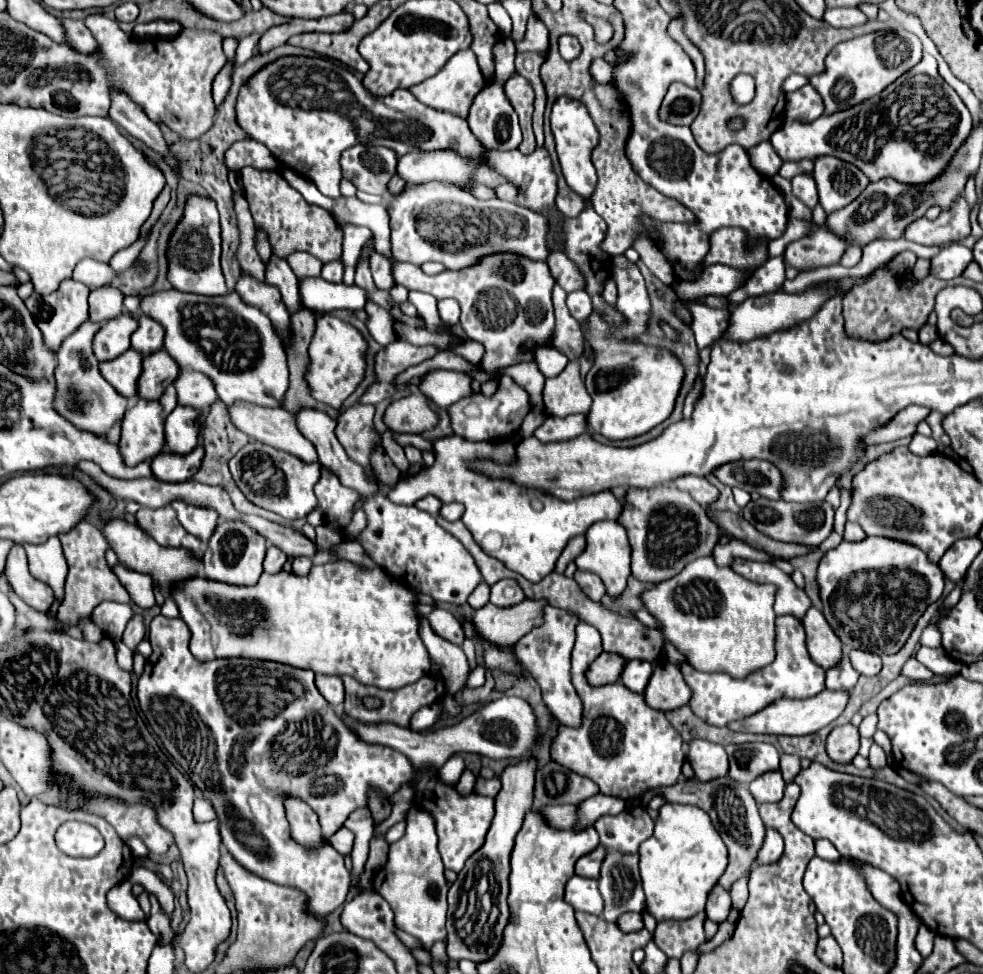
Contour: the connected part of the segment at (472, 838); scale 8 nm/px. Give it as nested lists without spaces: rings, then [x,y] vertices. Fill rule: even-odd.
[[[162,614],[150,622],[150,644],[152,656],[146,660],[144,674],[138,680],[138,700],[142,712],[146,712],[152,730],[162,740],[168,754],[182,766],[186,776],[198,786],[206,800],[212,802],[218,824],[222,846],[226,852],[248,872],[276,882],[280,886],[290,886],[302,890],[308,896],[308,908],[316,916],[326,916],[344,904],[350,890],[350,872],[344,866],[344,856],[336,852],[328,840],[324,846],[304,848],[290,836],[288,822],[284,818],[282,796],[296,794],[304,798],[306,804],[318,814],[322,826],[322,836],[330,838],[344,820],[358,808],[368,806],[368,792],[376,790],[386,798],[392,798],[404,784],[412,784],[414,798],[412,806],[426,810],[434,816],[436,832],[440,836],[440,856],[446,868],[460,872],[464,862],[484,844],[486,832],[494,816],[494,798],[470,792],[462,796],[456,784],[446,784],[440,780],[438,768],[416,770],[408,756],[402,752],[364,742],[348,724],[340,718],[332,704],[324,700],[314,684],[314,672],[294,668],[280,662],[248,660],[248,658],[222,658],[212,662],[196,660],[188,650],[188,626],[182,618],[164,618]],[[250,796],[262,800],[268,810],[268,824],[258,824],[250,808]]]

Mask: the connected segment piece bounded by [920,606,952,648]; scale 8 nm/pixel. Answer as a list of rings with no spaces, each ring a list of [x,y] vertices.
[[[950,606],[948,608],[942,608],[932,620],[930,620],[930,624],[928,624],[928,628],[922,632],[922,636],[920,636],[920,644],[922,646],[928,646],[928,648],[940,648],[942,646],[942,636],[940,636],[940,628],[938,628],[938,622],[942,620],[942,618],[946,618],[948,614],[950,614]]]

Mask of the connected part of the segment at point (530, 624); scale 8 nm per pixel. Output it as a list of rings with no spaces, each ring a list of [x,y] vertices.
[[[524,600],[510,608],[486,604],[474,612],[472,624],[484,642],[494,646],[510,646],[528,634],[536,624],[540,624],[544,604],[544,600]]]

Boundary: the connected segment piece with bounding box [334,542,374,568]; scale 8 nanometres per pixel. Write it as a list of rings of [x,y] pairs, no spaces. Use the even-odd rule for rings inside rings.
[[[342,542],[340,546],[334,548],[334,554],[336,554],[338,558],[352,560],[354,564],[364,564],[366,568],[374,566],[374,564],[368,560],[368,556],[364,554],[364,550],[362,550],[362,546],[360,546],[358,542]]]

